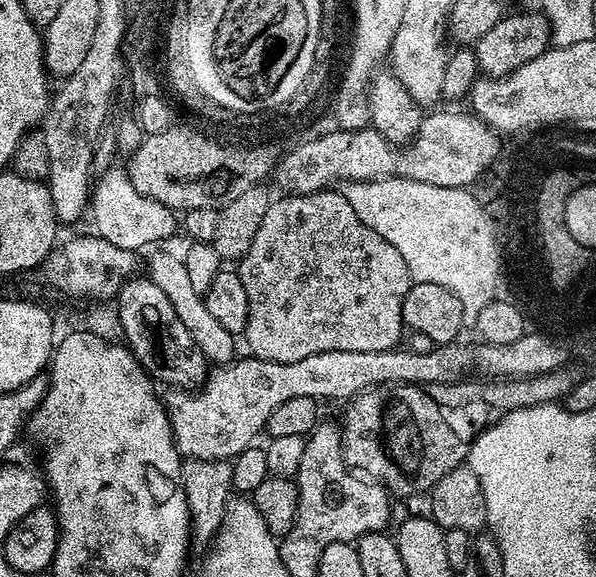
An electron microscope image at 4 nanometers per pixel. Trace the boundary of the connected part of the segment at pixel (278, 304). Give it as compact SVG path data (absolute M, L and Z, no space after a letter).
M338 191L321 193L296 193L283 195L283 198L272 200L269 211L265 211L265 219L261 219L261 227L257 227L257 235L253 235L253 243L243 260L238 262L237 272L241 283L245 283L245 296L249 299L249 319L245 330L247 337L246 352L252 357L273 363L297 363L297 359L306 359L309 355L321 355L325 351L389 351L400 344L405 334L403 323L403 304L405 295L413 284L409 268L401 254L393 244L377 235L357 219L356 212L349 207L349 202Z

